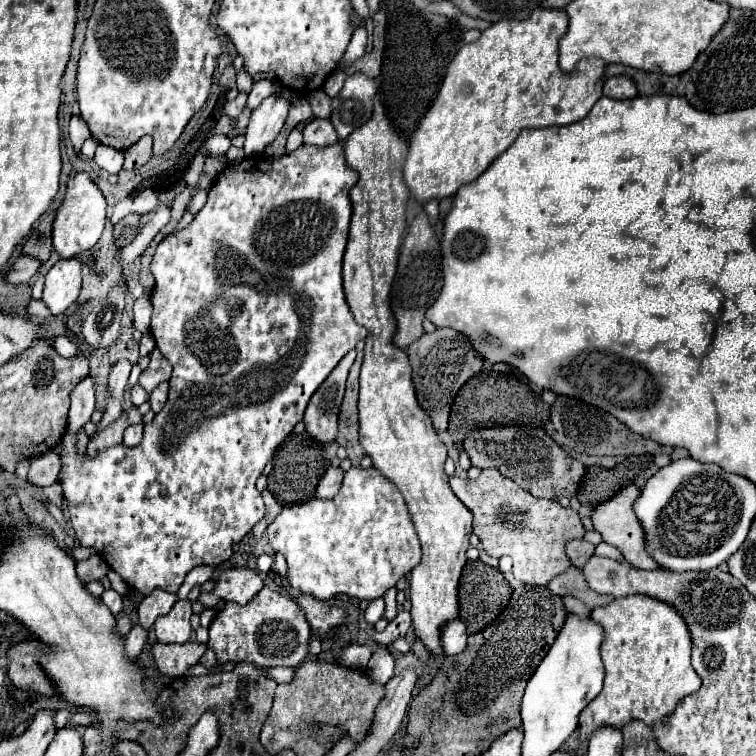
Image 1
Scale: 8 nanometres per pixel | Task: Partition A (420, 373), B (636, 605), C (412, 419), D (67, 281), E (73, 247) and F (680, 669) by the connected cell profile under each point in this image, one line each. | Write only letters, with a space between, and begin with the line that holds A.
A
B F
C
D
E

